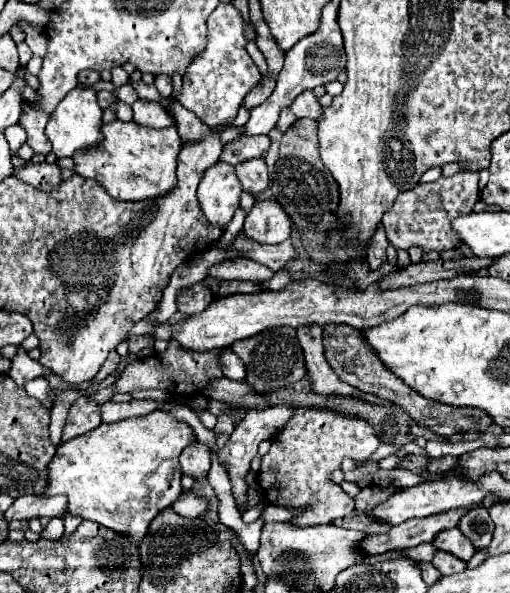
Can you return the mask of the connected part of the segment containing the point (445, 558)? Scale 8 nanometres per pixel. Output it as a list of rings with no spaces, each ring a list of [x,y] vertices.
[[[440,550],[436,552],[432,564],[434,564],[444,576],[456,574],[456,572],[464,572],[464,570],[466,570],[466,562],[456,560],[456,556],[452,556],[452,554],[448,554],[448,552],[440,552]]]

